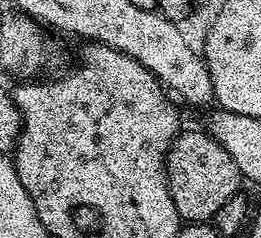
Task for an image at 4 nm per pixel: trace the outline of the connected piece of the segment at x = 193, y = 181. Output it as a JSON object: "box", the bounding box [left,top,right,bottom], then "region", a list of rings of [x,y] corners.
{"box":[168,130,242,221],"region":[[[184,130],[172,141],[168,153],[168,189],[181,221],[211,221],[222,205],[238,195],[240,184],[242,177],[238,166],[234,166],[234,158],[230,158],[230,154],[226,154],[222,145],[207,131]]]}

